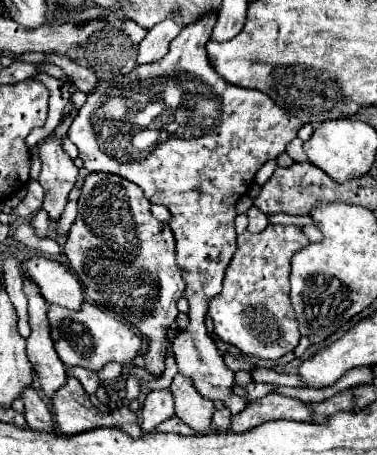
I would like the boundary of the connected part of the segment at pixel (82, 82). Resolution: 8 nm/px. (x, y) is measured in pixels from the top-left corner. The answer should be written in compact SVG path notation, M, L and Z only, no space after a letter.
M26 53L17 56L16 60L28 63L55 63L55 65L59 65L59 67L71 77L71 81L77 85L77 89L81 89L81 91L85 91L85 93L93 91L93 87L95 87L97 81L99 81L95 73L91 73L87 67L81 67L77 61L73 61L73 59L67 57L67 55L57 55L57 53L50 55L43 53Z

